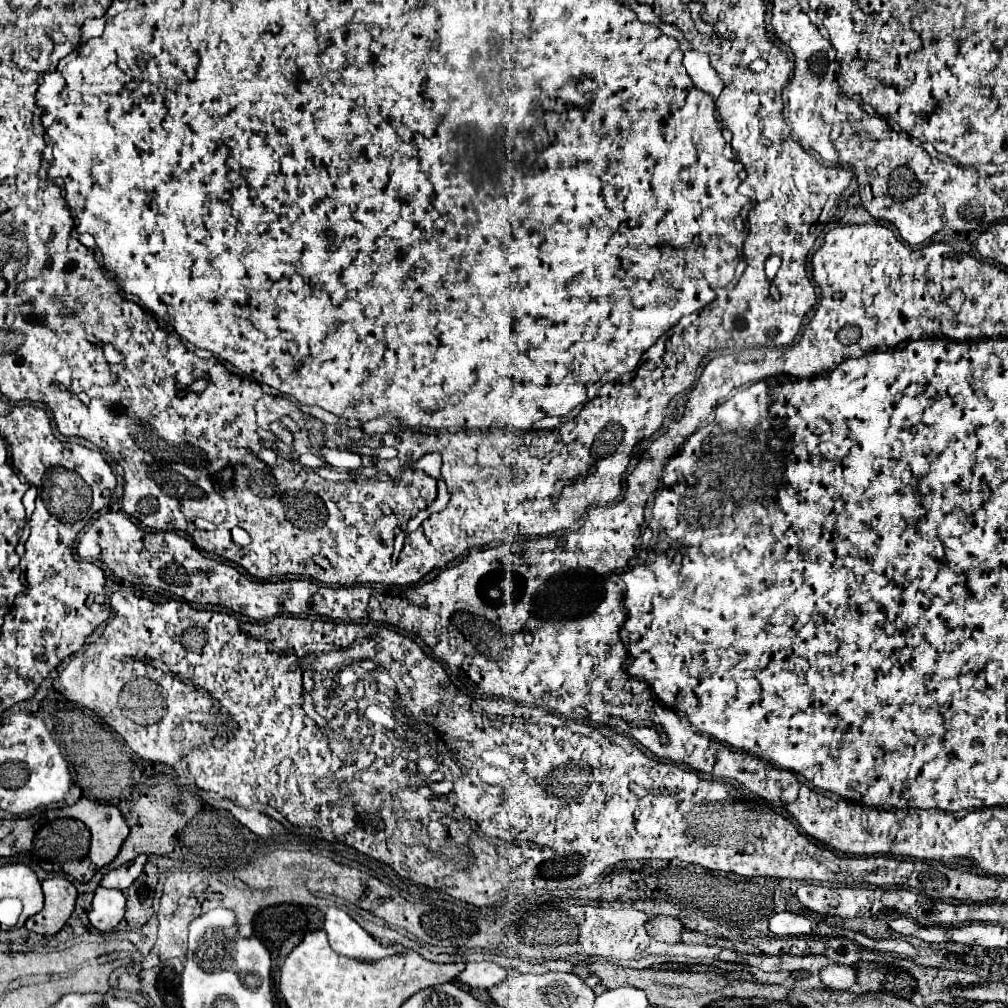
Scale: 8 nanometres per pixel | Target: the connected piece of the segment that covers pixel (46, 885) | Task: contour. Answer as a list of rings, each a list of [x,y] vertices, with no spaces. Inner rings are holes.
[[[52,877],[42,883],[44,889],[44,909],[30,917],[24,927],[40,935],[58,933],[70,919],[76,903],[76,887],[64,877]]]

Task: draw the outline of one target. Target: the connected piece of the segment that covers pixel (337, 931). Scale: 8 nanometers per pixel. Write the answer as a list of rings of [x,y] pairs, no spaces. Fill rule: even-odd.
[[[328,907],[324,929],[328,933],[330,947],[346,957],[374,961],[386,955],[400,955],[406,951],[404,945],[390,945],[384,947],[376,943],[368,931],[364,931],[348,913],[338,907]]]

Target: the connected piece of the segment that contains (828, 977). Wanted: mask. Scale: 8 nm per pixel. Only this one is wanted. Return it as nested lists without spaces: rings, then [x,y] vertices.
[[[828,965],[822,969],[820,979],[828,989],[850,991],[856,985],[856,969],[848,965]]]

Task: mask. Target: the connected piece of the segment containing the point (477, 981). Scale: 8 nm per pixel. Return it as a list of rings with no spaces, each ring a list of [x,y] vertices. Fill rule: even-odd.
[[[482,961],[482,963],[466,963],[466,969],[458,975],[458,981],[468,987],[490,989],[506,981],[508,975],[510,975],[508,969],[490,961]]]

